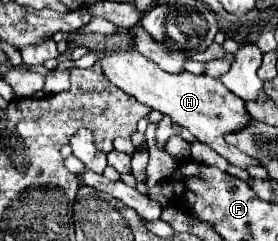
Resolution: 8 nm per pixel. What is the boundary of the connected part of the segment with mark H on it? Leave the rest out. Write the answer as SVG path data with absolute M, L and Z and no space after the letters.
M135 49L115 51L113 55L101 59L99 63L103 67L103 73L121 91L133 95L143 105L171 117L173 123L189 129L197 141L215 149L231 165L235 165L239 169L247 169L251 165L261 165L259 159L251 159L249 155L245 155L237 147L225 143L225 135L237 133L237 131L241 131L241 127L247 127L251 117L245 111L245 101L241 101L225 85L221 85L219 79L205 77L205 75L193 75L187 71L167 73L161 67L157 67L157 63L139 55Z

